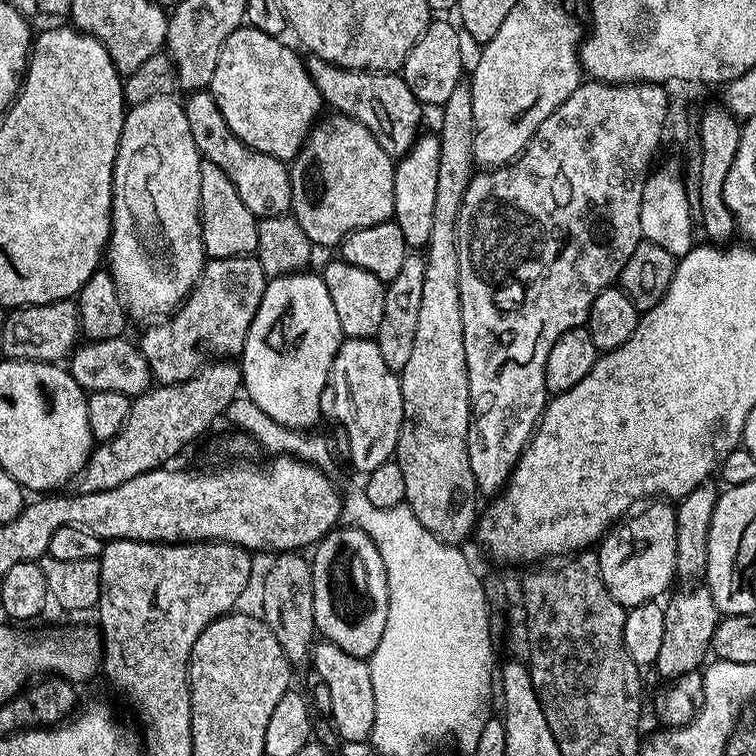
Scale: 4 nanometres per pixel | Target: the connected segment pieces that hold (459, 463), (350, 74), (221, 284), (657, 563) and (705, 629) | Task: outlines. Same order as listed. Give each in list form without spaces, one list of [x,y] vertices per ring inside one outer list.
[[[462,82],[454,86],[450,98],[439,109],[440,149],[438,150],[438,183],[434,197],[434,218],[430,238],[423,253],[424,273],[422,274],[422,303],[418,310],[418,326],[414,333],[414,347],[410,362],[398,373],[404,421],[400,427],[400,437],[396,443],[394,459],[402,466],[406,477],[406,503],[414,510],[414,518],[434,534],[443,544],[463,545],[467,536],[473,535],[478,524],[476,479],[470,470],[468,438],[472,419],[472,399],[466,366],[466,346],[462,334],[462,302],[460,301],[460,279],[458,278],[458,214],[462,210],[462,198],[466,198],[466,186],[470,186],[474,175],[474,98],[472,89]]]
[[[313,55],[307,57],[306,63],[310,78],[314,86],[318,86],[325,105],[333,104],[336,107],[333,109],[339,115],[362,122],[362,126],[366,126],[366,130],[370,130],[370,134],[378,138],[378,146],[382,146],[388,156],[399,158],[412,149],[413,142],[422,132],[422,105],[414,98],[410,86],[406,86],[403,75],[391,72],[356,72],[352,68],[328,64]]]
[[[255,255],[209,259],[205,263],[200,280],[192,287],[184,303],[165,319],[169,319],[165,324],[156,324],[153,328],[146,329],[144,337],[138,340],[139,350],[150,366],[153,381],[161,385],[180,384],[183,380],[195,376],[205,364],[217,358],[239,357],[244,351],[250,322],[254,322],[254,314],[262,302],[262,294],[268,281],[269,277],[264,275]]]
[[[652,502],[644,507],[648,506],[649,508],[642,509],[637,516],[629,515],[627,518],[621,519],[598,544],[600,577],[604,580],[606,590],[618,603],[624,605],[625,609],[659,601],[661,599],[659,596],[676,580],[675,507],[668,502]]]
[[[692,586],[690,590],[678,593],[668,604],[663,607],[663,621],[665,632],[662,633],[661,649],[654,670],[669,680],[683,673],[697,671],[703,665],[704,656],[707,657],[711,649],[714,630],[720,619],[714,598],[706,586]]]

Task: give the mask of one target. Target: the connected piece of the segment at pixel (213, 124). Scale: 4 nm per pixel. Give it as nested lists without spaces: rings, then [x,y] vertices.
[[[211,91],[189,92],[183,105],[190,134],[194,134],[194,146],[203,159],[214,162],[214,166],[220,167],[226,173],[226,178],[234,182],[238,198],[246,202],[246,210],[250,210],[257,218],[289,215],[292,210],[292,174],[289,165],[270,154],[254,150],[238,139],[218,110]]]

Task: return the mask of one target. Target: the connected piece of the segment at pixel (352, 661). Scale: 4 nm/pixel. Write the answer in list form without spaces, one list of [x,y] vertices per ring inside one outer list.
[[[320,642],[312,649],[311,667],[316,667],[319,679],[330,686],[331,693],[331,727],[341,741],[348,744],[360,744],[369,739],[374,726],[374,686],[370,682],[368,660],[360,660],[338,646]]]

